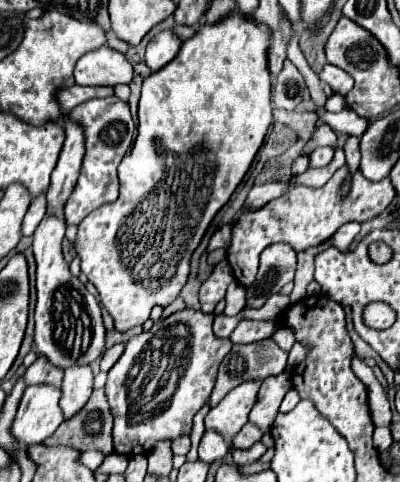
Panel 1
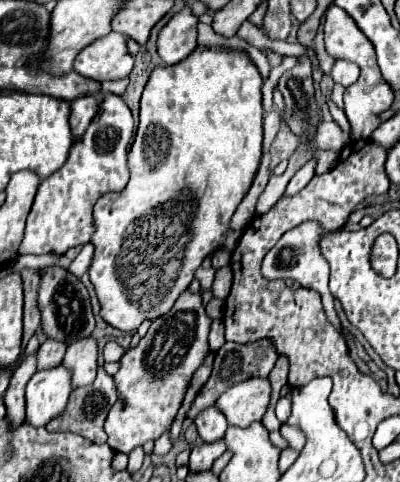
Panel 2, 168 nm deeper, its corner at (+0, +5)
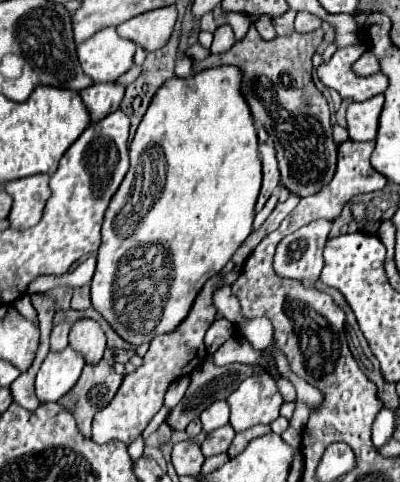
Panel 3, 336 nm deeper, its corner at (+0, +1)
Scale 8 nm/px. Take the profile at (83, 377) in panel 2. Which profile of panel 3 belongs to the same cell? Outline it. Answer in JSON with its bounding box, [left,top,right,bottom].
[69,318,105,362]

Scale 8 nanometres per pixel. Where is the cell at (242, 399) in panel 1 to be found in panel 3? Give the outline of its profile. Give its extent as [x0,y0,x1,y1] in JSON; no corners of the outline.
[229,374,283,432]

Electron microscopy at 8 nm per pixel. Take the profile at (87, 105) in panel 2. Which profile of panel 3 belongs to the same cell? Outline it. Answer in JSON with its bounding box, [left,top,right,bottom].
[81,82,125,122]

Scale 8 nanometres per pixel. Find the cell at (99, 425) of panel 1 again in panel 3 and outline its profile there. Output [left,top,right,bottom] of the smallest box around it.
[59,360,123,438]

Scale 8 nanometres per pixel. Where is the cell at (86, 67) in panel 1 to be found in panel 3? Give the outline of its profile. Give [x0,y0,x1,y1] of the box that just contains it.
[77,26,135,82]

